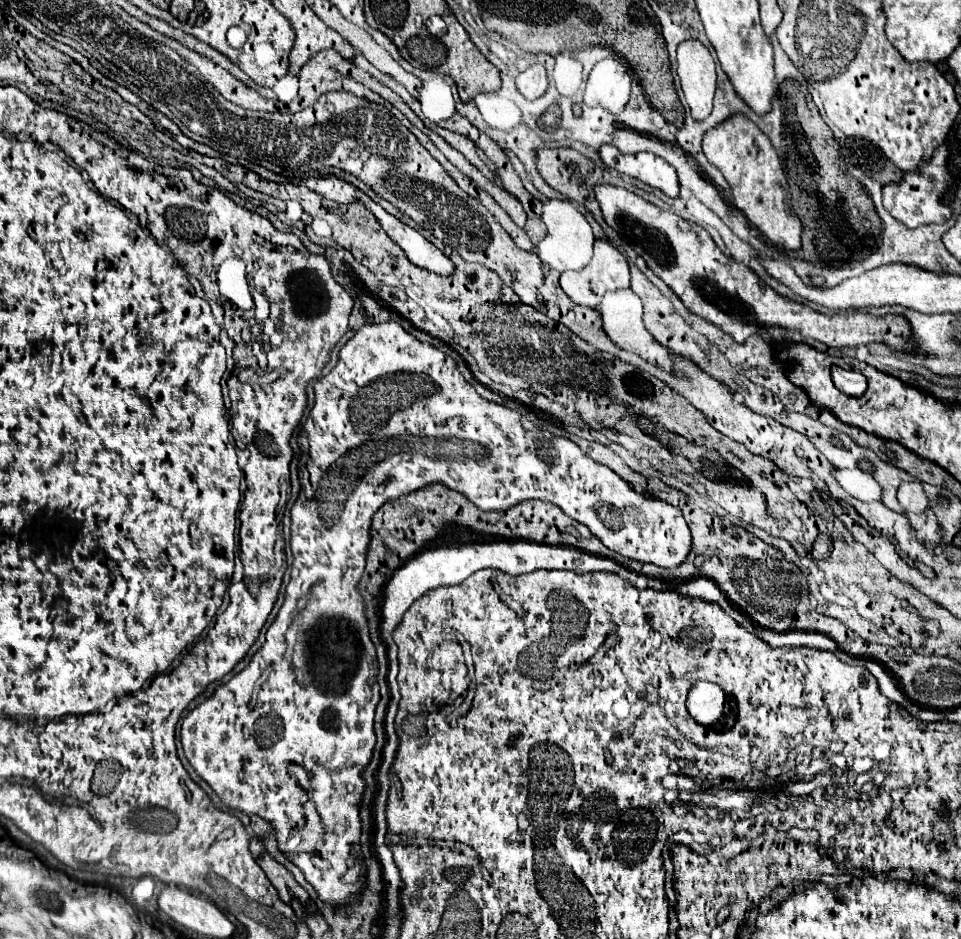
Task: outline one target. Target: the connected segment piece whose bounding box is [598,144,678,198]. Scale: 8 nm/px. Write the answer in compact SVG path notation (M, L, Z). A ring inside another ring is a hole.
M602 144L598 148L598 154L608 168L612 168L620 174L628 174L648 186L654 186L654 188L662 190L666 196L672 196L672 198L678 196L676 170L668 162L660 160L658 156L652 156L648 152L622 154L612 144Z

